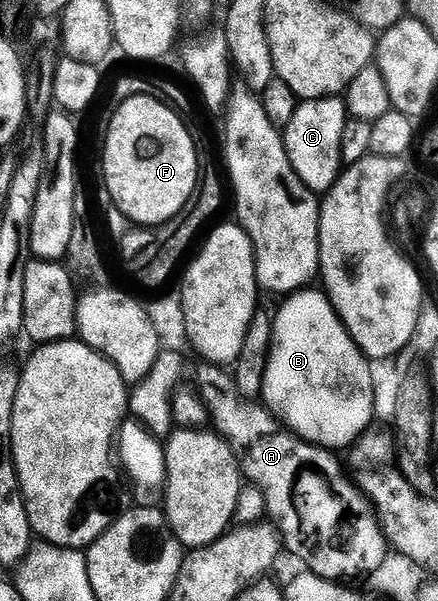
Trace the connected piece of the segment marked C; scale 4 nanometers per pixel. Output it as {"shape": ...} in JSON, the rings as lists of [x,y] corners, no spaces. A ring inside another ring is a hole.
{"shape":[[[327,96],[325,100],[305,100],[297,103],[294,118],[290,118],[288,127],[283,129],[282,135],[290,166],[310,191],[326,194],[340,177],[342,130],[349,119],[348,107],[340,96]]]}

